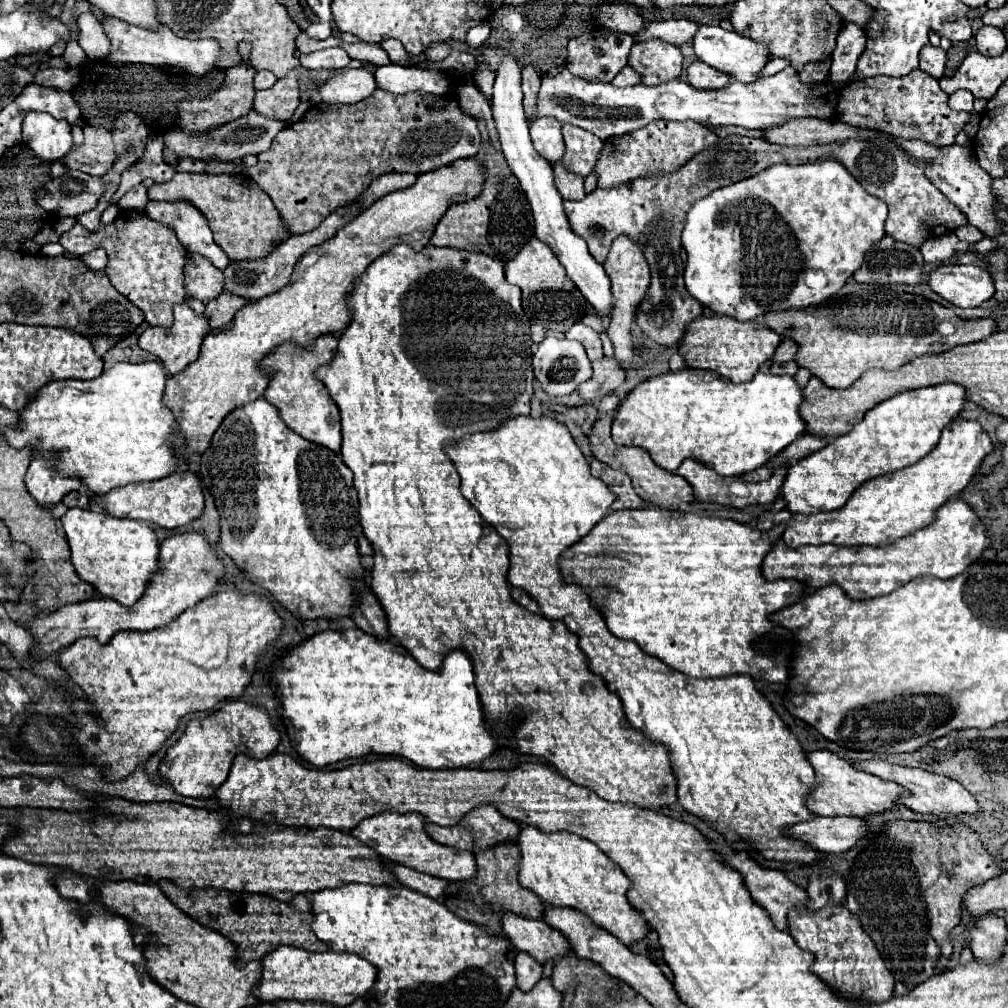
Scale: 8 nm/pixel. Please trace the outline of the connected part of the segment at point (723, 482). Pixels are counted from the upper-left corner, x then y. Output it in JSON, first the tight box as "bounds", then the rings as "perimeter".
{"bounds":[676,460,784,508],"perimeter":[[[684,460],[684,462],[680,464],[680,468],[676,470],[676,474],[682,476],[682,478],[686,478],[686,480],[692,484],[694,494],[696,494],[696,500],[700,500],[700,502],[718,502],[718,504],[726,504],[726,506],[744,508],[744,506],[748,506],[748,504],[768,504],[768,502],[772,502],[772,500],[776,498],[780,486],[782,486],[782,482],[784,482],[782,470],[784,470],[784,468],[778,468],[778,470],[772,474],[772,478],[766,480],[766,482],[752,483],[746,482],[738,476],[718,476],[712,468],[700,464],[700,462],[696,462],[696,460]]]}

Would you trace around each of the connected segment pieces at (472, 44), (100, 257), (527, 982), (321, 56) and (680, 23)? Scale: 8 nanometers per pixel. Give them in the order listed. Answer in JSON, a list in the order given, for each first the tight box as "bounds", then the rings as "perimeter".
[{"bounds":[466,24,490,50],"perimeter":[[[486,24],[472,28],[472,30],[468,32],[468,42],[466,42],[466,46],[472,48],[472,50],[474,50],[474,48],[480,48],[480,46],[484,44],[484,40],[488,38],[488,34],[490,34],[490,26],[486,26]]]},{"bounds":[82,248,106,270],"perimeter":[[[98,248],[98,250],[90,252],[90,254],[86,254],[86,256],[82,258],[82,262],[84,262],[90,270],[104,270],[104,266],[106,266],[106,252],[104,252],[102,248]]]},{"bounds":[516,952,542,992],"perimeter":[[[518,952],[516,956],[516,986],[522,992],[534,988],[534,984],[542,978],[542,964],[538,964],[530,954]]]},{"bounds":[300,46,350,70],"perimeter":[[[340,46],[300,56],[300,64],[306,70],[338,70],[338,68],[348,66],[348,62],[350,58]]]},{"bounds":[634,20,700,46],"perimeter":[[[662,20],[662,22],[650,22],[642,28],[640,34],[634,36],[636,42],[646,40],[646,38],[660,38],[666,40],[674,46],[682,46],[682,44],[690,44],[698,32],[700,24],[692,22],[692,20]]]}]

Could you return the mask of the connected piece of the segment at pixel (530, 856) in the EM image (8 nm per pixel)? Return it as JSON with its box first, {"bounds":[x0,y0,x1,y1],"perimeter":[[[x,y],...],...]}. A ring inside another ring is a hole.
{"bounds":[518,826,648,946],"perimeter":[[[524,826],[518,846],[522,854],[518,880],[522,888],[528,888],[546,904],[580,910],[626,946],[646,938],[648,924],[626,900],[630,880],[596,844],[576,834],[544,834],[538,828]]]}

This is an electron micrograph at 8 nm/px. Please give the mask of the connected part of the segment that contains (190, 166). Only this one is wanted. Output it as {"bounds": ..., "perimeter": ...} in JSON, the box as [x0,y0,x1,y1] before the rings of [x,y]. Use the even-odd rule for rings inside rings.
{"bounds":[178,158,206,172],"perimeter":[[[182,158],[178,164],[178,170],[182,172],[204,172],[204,168],[206,168],[206,162],[196,158]]]}

